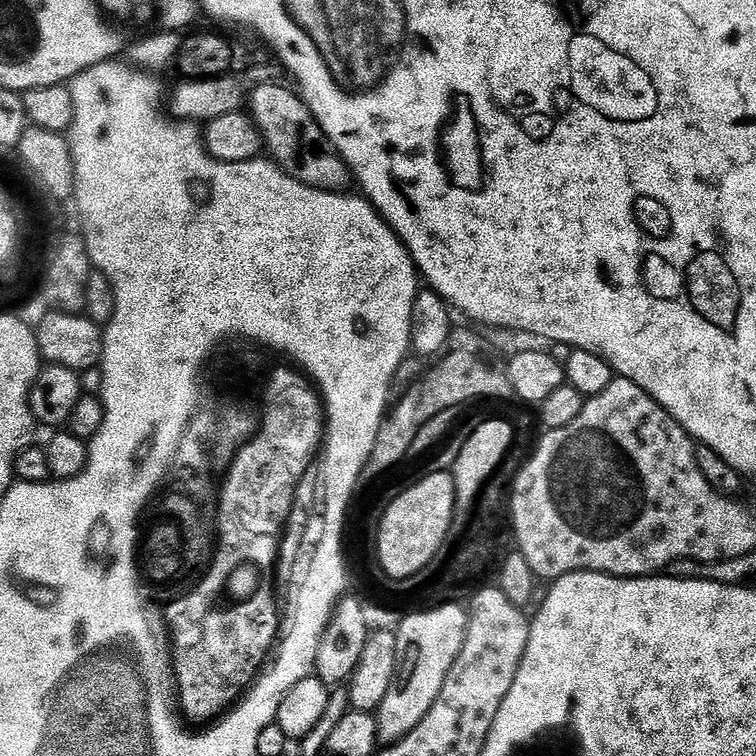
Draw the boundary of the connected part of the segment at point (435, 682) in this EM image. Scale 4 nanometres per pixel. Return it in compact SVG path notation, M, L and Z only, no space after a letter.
M440 602L413 611L401 622L400 628L395 629L396 676L392 679L386 698L382 698L374 713L381 745L396 743L410 734L410 730L414 730L422 718L426 718L438 694L442 694L442 686L446 686L446 674L450 674L450 666L454 666L458 654L464 648L469 613L465 609L463 612L456 604L448 603L452 602Z

